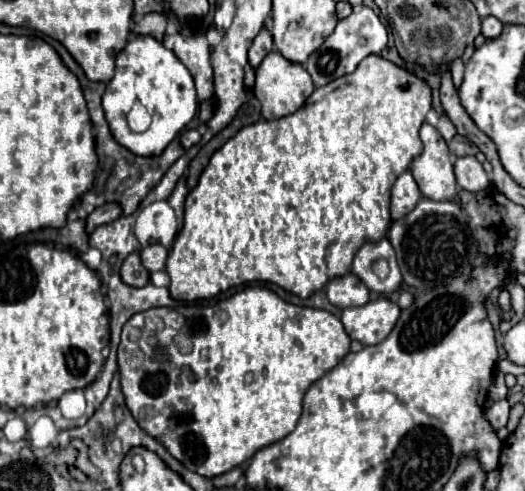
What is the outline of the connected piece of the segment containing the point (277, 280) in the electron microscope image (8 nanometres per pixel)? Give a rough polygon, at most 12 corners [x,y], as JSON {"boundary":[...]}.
{"boundary":[[367,56],[187,194],[171,298],[309,298],[389,228],[429,86]]}

